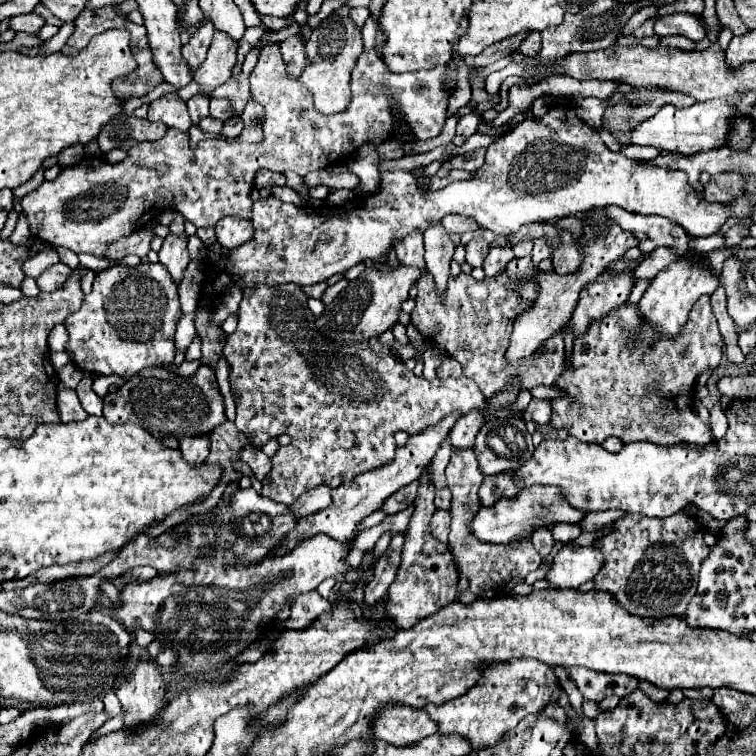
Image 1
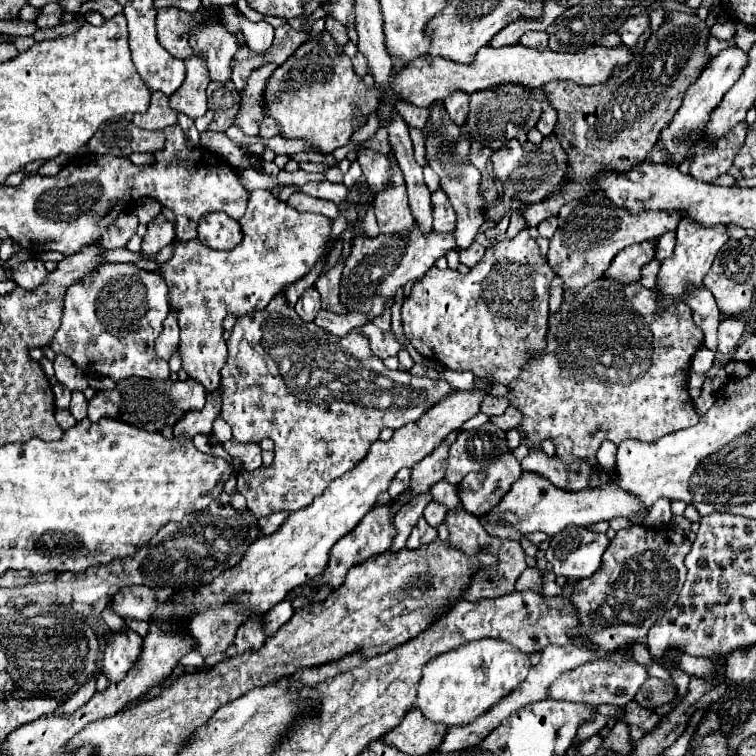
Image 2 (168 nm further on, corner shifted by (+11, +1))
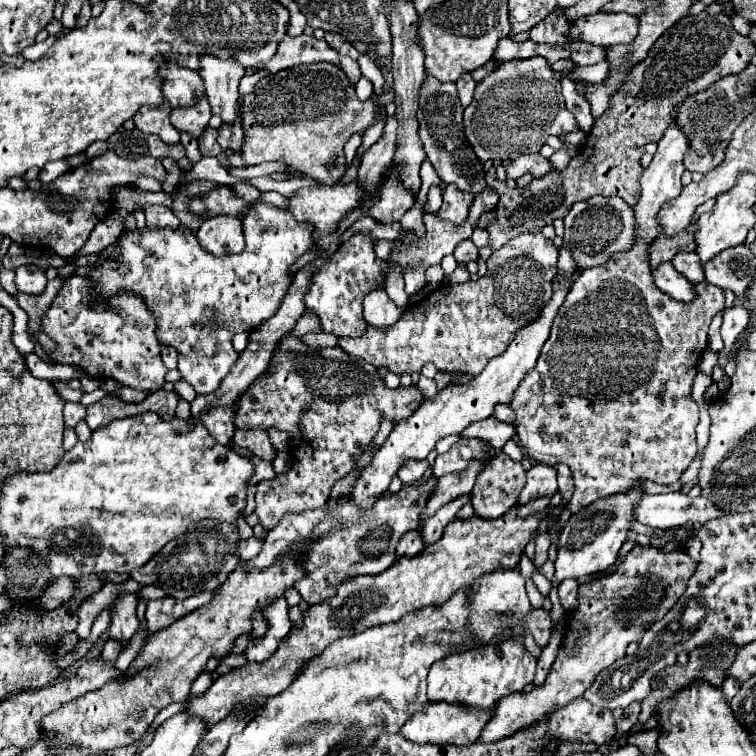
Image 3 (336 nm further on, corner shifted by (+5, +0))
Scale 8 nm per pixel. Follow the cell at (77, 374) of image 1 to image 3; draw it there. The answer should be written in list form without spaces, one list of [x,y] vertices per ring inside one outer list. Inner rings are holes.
[[[66,403],[64,405],[64,423],[66,425],[70,425],[70,427],[76,427],[76,423],[80,421],[80,419],[84,419],[84,415],[86,415],[86,407],[82,407],[80,403]]]

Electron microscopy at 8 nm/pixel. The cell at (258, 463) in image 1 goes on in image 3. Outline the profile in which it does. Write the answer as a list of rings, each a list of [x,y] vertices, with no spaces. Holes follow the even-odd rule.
[[[236,429],[232,441],[236,447],[248,449],[250,453],[258,455],[260,459],[264,459],[268,463],[272,463],[276,457],[276,451],[274,451],[266,431],[240,431],[240,429]]]

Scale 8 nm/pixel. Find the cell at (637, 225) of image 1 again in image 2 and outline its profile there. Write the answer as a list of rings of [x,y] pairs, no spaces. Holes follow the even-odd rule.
[[[666,232],[664,236],[660,236],[660,240],[656,242],[656,260],[666,260],[668,256],[672,256],[674,250],[674,232]]]

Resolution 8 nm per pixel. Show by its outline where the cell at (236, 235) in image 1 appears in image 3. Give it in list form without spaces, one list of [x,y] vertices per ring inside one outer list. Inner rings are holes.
[[[218,215],[204,221],[196,233],[200,245],[212,255],[234,255],[244,251],[242,221],[230,215]]]

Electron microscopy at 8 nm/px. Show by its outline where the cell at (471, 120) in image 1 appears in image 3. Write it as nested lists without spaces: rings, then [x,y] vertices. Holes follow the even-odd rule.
[[[464,73],[456,81],[456,87],[458,87],[458,95],[460,95],[460,101],[462,101],[462,107],[468,107],[470,101],[472,101],[472,93],[476,89],[476,81],[470,77],[470,73]]]

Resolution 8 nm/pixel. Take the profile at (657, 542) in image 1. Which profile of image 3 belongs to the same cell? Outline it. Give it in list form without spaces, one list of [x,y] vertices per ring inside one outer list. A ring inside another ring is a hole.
[[[634,545],[610,577],[580,585],[578,607],[568,617],[566,635],[546,681],[528,693],[520,691],[502,697],[492,713],[492,719],[482,729],[478,743],[492,743],[510,737],[518,729],[530,727],[544,713],[582,697],[600,671],[626,655],[630,641],[640,641],[646,629],[676,605],[680,595],[686,591],[686,583],[694,573],[694,567],[694,559],[684,549],[662,551],[656,547]]]

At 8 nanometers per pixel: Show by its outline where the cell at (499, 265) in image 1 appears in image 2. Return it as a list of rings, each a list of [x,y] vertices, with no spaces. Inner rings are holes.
[[[472,242],[466,250],[458,250],[458,254],[460,254],[460,262],[462,262],[462,264],[466,264],[468,268],[476,266],[476,264],[482,260],[484,252],[486,252],[486,248],[484,248],[484,246],[480,246],[478,242]]]

